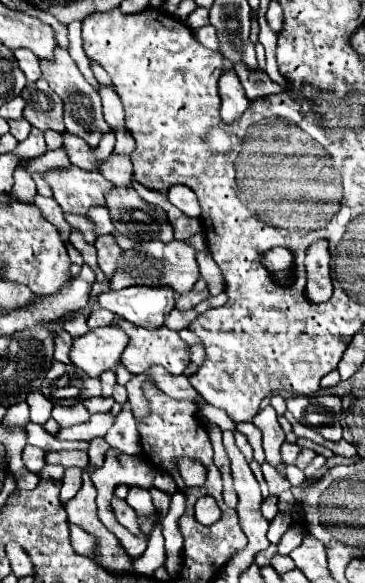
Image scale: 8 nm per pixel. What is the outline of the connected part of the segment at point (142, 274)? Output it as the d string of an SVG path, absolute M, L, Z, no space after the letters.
M176 239L170 243L162 243L162 241L142 243L140 249L122 253L116 275L110 279L110 287L124 289L124 287L132 287L132 285L150 285L150 287L164 285L164 287L172 287L180 295L186 295L186 293L190 293L194 283L200 279L196 254L196 249L192 249L185 241Z

